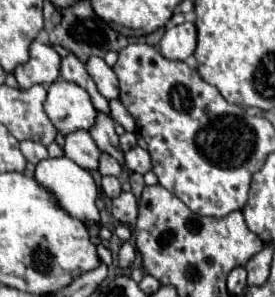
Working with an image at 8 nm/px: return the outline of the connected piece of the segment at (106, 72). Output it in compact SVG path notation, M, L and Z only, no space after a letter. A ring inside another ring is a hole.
M88 57L86 71L90 73L90 77L94 79L98 91L106 99L118 99L118 79L116 79L116 73L112 71L112 67L108 67L104 63L102 57Z

